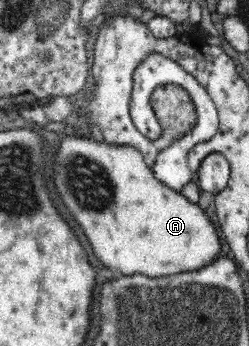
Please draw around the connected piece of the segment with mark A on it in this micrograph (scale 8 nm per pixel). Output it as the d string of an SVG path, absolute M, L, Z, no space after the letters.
M61 136L59 144L55 148L55 164L51 164L51 180L55 184L55 190L61 198L61 204L71 212L73 220L81 226L87 242L91 244L93 252L102 264L109 266L118 276L133 276L136 274L143 274L147 277L167 276L170 274L177 274L178 272L185 272L188 270L197 270L209 264L213 259L220 257L221 254L221 238L219 231L215 229L213 222L209 219L203 209L198 204L189 202L181 193L173 190L163 184L157 177L154 176L152 167L150 167L143 158L143 155L135 147L129 145L115 145L105 141L97 142L93 137L79 136Z

